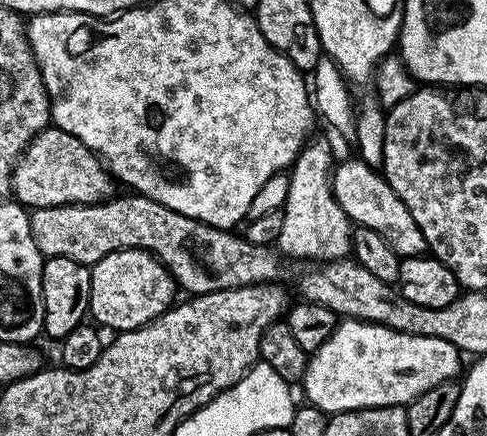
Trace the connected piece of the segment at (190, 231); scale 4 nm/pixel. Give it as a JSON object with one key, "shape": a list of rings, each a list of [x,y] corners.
{"shape":[[[126,193],[123,199],[118,198],[111,197],[104,203],[34,209],[30,215],[30,228],[37,248],[47,258],[68,256],[86,266],[97,265],[104,257],[108,257],[108,253],[127,251],[133,247],[137,251],[148,251],[170,270],[170,276],[174,278],[175,284],[181,290],[183,287],[184,290],[190,291],[186,293],[191,296],[207,295],[237,287],[251,287],[257,283],[278,283],[286,281],[282,279],[290,275],[291,264],[287,256],[279,253],[273,246],[252,245],[252,241],[248,241],[233,230],[213,227],[204,221],[184,217],[184,213],[176,213],[176,209],[168,209],[168,205],[160,205],[137,193]]]}

